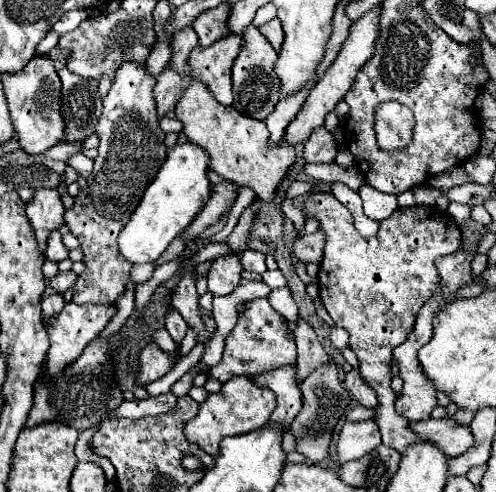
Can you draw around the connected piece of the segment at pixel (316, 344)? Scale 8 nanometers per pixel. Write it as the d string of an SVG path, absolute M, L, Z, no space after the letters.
M298 319L298 327L294 329L294 337L296 337L296 345L298 345L296 383L300 385L316 367L320 367L322 363L330 363L332 357L324 351L314 329L306 321Z

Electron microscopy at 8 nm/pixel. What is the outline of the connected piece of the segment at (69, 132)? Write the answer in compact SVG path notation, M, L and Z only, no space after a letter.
M66 67L58 71L62 79L60 109L64 115L64 143L84 141L94 133L94 127L102 113L102 97L94 79L84 79Z

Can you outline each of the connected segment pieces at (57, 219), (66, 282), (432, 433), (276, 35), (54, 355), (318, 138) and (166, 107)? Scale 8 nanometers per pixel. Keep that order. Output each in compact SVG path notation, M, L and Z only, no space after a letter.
M56 187L34 189L34 197L26 203L26 215L34 227L40 251L46 251L46 239L52 229L58 229L64 219L64 205Z
M68 271L68 273L58 273L56 277L50 279L50 287L52 287L56 293L68 291L74 283L76 283L76 273L72 273L72 271Z
M426 419L410 423L410 427L420 439L432 441L448 457L458 457L466 453L474 443L470 427L460 425L454 419Z
M280 19L268 21L264 27L260 27L260 33L268 39L268 43L270 43L276 51L280 51L282 41L284 41L284 31L282 31L282 25L280 25Z
M68 303L64 307L64 311L54 319L54 325L50 325L50 321L44 321L46 329L48 329L48 335L50 335L50 349L48 349L48 355L46 355L46 375L54 377L66 365L70 365L84 351L84 347L100 335L100 331L108 325L108 321L116 315L116 311L118 311L116 305L114 307L104 307L104 305Z
M318 127L304 143L304 159L308 163L332 163L336 153L338 153L338 145L324 127Z
M164 67L164 71L158 75L158 83L154 87L154 99L158 105L158 115L164 117L168 111L174 109L178 103L184 87L188 87L190 77L180 75L178 71L172 71L172 67Z

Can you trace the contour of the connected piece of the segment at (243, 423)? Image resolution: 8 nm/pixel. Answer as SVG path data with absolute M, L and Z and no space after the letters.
M242 375L226 381L218 393L212 393L202 405L198 415L186 423L184 433L192 443L198 443L212 457L220 455L220 441L228 435L244 435L268 423L274 411L274 393L268 387L260 387L254 377Z

